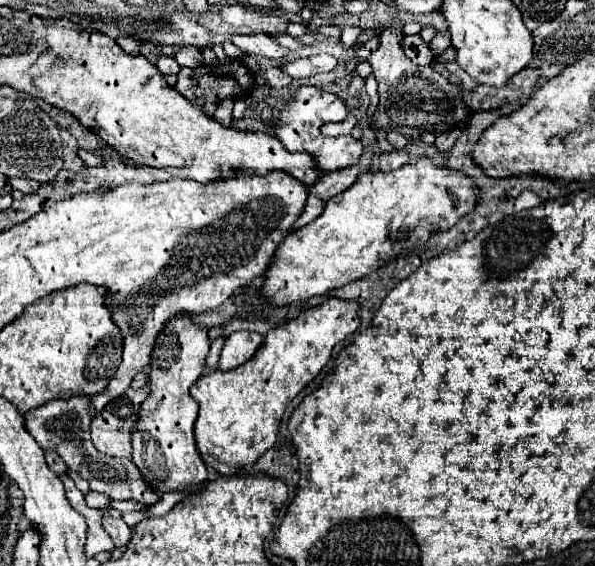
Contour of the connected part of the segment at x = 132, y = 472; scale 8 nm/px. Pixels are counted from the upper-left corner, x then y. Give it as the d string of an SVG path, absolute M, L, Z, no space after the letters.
M69 397L65 401L61 401L61 399L49 401L37 409L31 409L29 413L25 413L25 427L29 429L29 433L35 437L35 441L43 449L55 449L73 473L77 473L79 477L89 481L89 487L93 491L103 493L111 499L133 499L145 507L155 505L161 497L157 497L155 489L149 487L149 483L145 483L137 465L131 459L127 459L127 457L115 459L115 457L103 455L95 449L95 445L91 443L91 433L89 433L91 419L93 419L93 413L89 409L89 399Z

